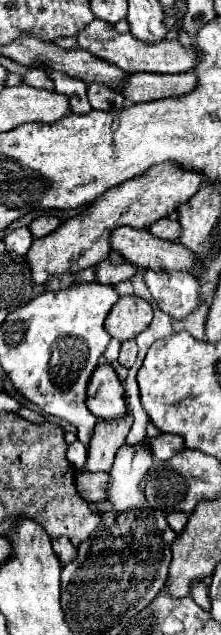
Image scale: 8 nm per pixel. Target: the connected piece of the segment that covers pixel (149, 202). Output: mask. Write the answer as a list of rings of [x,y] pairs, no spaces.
[[[164,162],[156,166],[156,172],[146,172],[142,176],[136,176],[128,182],[124,182],[120,188],[112,188],[106,192],[106,196],[100,196],[96,204],[92,204],[84,214],[74,216],[62,226],[32,242],[26,260],[32,270],[32,280],[36,284],[46,284],[52,276],[62,276],[66,272],[80,272],[88,266],[100,264],[110,254],[110,232],[118,226],[134,226],[138,230],[148,228],[158,218],[168,216],[172,210],[188,202],[194,192],[200,188],[204,180],[204,174],[178,168],[172,162]]]

